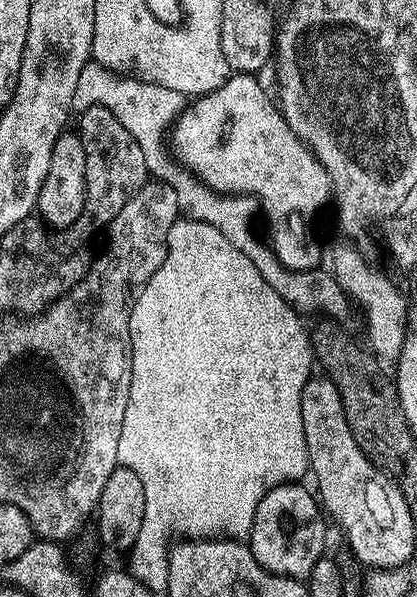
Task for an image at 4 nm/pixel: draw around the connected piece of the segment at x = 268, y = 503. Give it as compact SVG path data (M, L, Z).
M299 481L283 483L265 493L261 505L257 505L257 517L249 536L253 557L257 557L264 569L300 581L306 581L309 573L313 573L313 565L324 558L323 546L327 543L327 531L323 528L324 512L316 496L312 492L311 496L303 485Z

